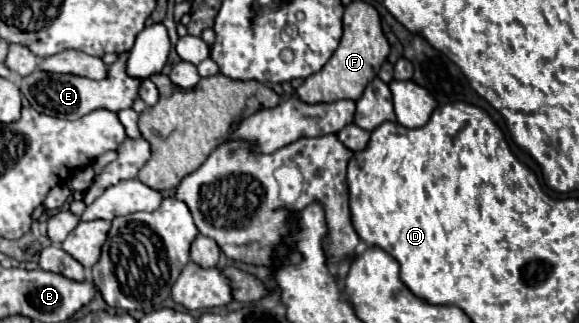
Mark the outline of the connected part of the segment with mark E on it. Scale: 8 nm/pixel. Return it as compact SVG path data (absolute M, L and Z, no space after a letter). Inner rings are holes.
M128 52L118 54L116 62L108 66L108 74L102 80L90 80L90 78L74 76L74 74L50 74L50 72L36 70L20 80L20 90L28 98L32 108L44 114L66 118L66 120L78 120L98 108L120 112L134 104L134 100L138 98L138 88L142 84L142 78L128 76L126 60L128 60Z

